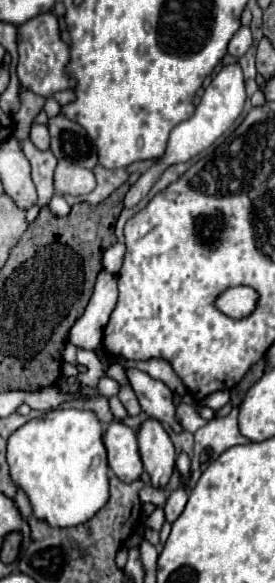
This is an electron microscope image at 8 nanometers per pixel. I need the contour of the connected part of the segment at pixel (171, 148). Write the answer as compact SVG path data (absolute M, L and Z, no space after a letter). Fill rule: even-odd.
M227 64L221 68L219 74L215 74L215 78L211 80L211 84L205 88L203 96L201 96L201 102L195 110L195 114L177 124L173 130L171 130L171 136L169 136L169 144L167 144L167 150L165 154L145 172L141 174L141 178L131 186L131 190L127 192L125 196L125 208L131 208L135 206L149 190L151 186L159 180L159 176L169 168L169 166L175 166L175 164L181 164L181 162L187 162L189 158L197 156L199 152L203 152L205 148L209 148L237 118L239 114L243 112L243 106L245 106L245 100L247 100L247 94L245 94L245 78L243 78L243 70L239 64Z

